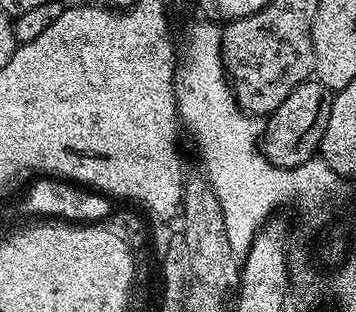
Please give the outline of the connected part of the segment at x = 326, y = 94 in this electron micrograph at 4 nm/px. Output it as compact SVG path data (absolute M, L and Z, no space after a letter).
M315 78L302 81L286 94L286 102L271 112L264 126L262 151L271 164L280 168L302 166L319 153L322 134L326 134L326 122L330 122L333 95L333 89Z

